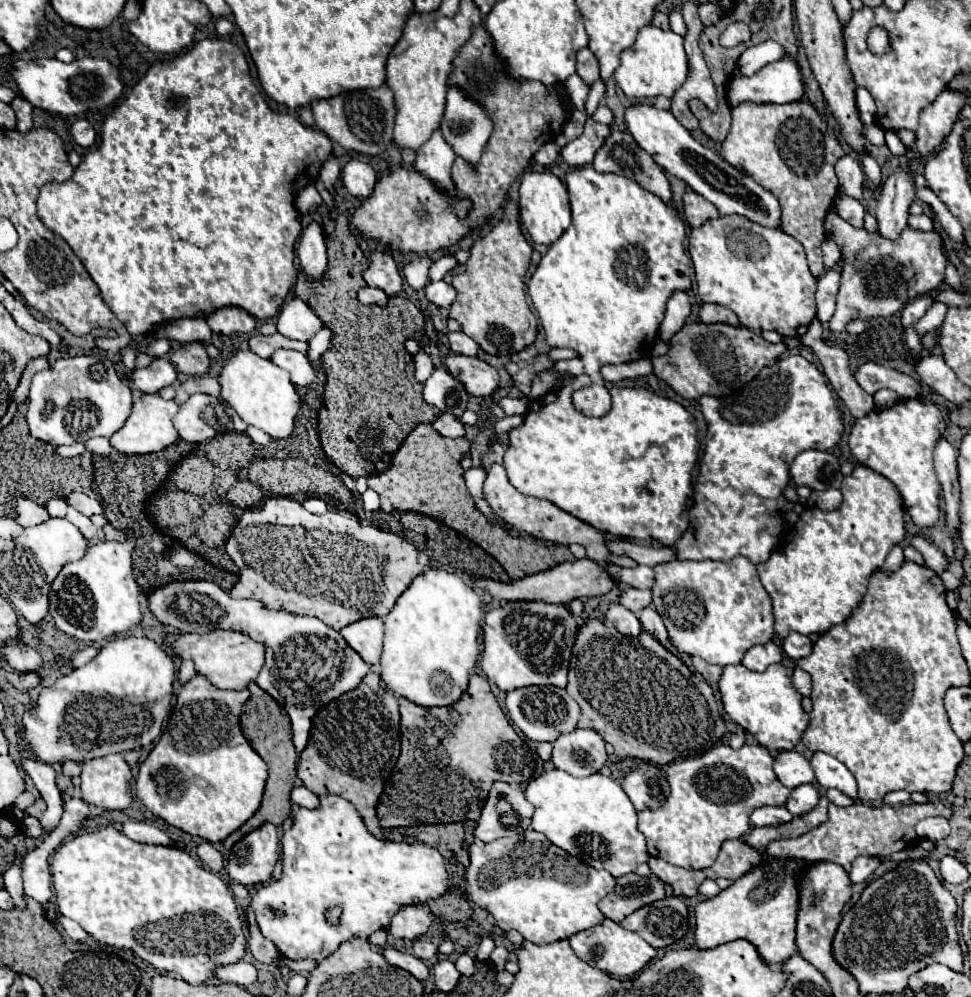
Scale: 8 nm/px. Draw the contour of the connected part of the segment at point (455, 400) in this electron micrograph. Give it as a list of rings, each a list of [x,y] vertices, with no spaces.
[[[444,365],[436,367],[424,383],[424,399],[440,411],[452,413],[454,417],[460,417],[468,407],[468,397],[470,395],[466,393],[464,385],[454,379]]]

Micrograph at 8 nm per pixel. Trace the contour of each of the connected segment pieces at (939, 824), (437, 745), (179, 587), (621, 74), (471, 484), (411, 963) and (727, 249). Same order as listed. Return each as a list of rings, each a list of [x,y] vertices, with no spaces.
[[[930,817],[916,825],[916,833],[924,839],[940,841],[950,835],[950,825],[948,825],[948,819],[944,819],[944,817]]]
[[[472,675],[466,693],[450,707],[420,707],[400,697],[400,715],[402,753],[388,783],[384,785],[382,793],[386,795],[386,799],[380,795],[380,801],[376,805],[376,815],[382,827],[412,827],[468,819],[476,821],[494,781],[518,785],[530,781],[534,775],[536,761],[532,751],[508,723],[496,697],[490,691],[488,681],[482,675]]]
[[[174,581],[174,583],[150,593],[148,607],[158,617],[160,623],[166,623],[166,625],[178,629],[180,633],[208,633],[214,629],[228,629],[228,631],[242,631],[242,633],[250,635],[252,639],[260,641],[266,647],[266,667],[262,667],[260,675],[256,677],[256,683],[286,709],[286,713],[292,721],[294,747],[298,753],[302,753],[302,749],[308,743],[312,719],[318,713],[318,709],[324,707],[326,703],[338,699],[342,693],[356,689],[360,685],[360,681],[364,679],[364,675],[368,675],[372,671],[372,667],[344,641],[344,637],[338,631],[334,631],[332,627],[324,625],[320,619],[306,617],[306,615],[294,615],[286,609],[268,609],[256,599],[236,601],[212,581]]]
[[[654,25],[642,27],[632,49],[622,51],[622,63],[614,71],[614,79],[626,97],[672,97],[682,87],[688,75],[688,57],[684,53],[684,39],[672,31],[662,31]]]
[[[480,465],[480,467],[470,467],[466,473],[466,487],[468,491],[474,495],[474,501],[478,505],[478,509],[482,509],[482,513],[486,513],[486,517],[490,517],[490,521],[498,521],[500,525],[504,525],[498,517],[494,517],[492,509],[486,505],[484,501],[484,495],[482,495],[482,485],[484,485],[484,479],[486,479],[486,469]]]
[[[386,947],[386,949],[382,951],[382,955],[384,955],[384,959],[386,959],[390,965],[408,971],[408,973],[414,975],[418,981],[424,981],[424,979],[428,979],[428,975],[430,975],[430,971],[428,971],[428,967],[424,965],[424,961],[418,959],[418,957],[414,957],[414,955],[410,955],[410,953],[402,953],[402,951],[394,949],[394,947]]]
[[[730,215],[706,221],[702,227],[692,229],[688,251],[696,271],[698,297],[704,303],[716,303],[732,309],[738,315],[740,325],[756,333],[768,329],[780,333],[782,337],[802,337],[808,331],[808,325],[816,317],[816,279],[808,269],[802,245],[794,241],[794,237],[790,237],[782,229],[766,229],[762,225],[746,221],[746,217]]]

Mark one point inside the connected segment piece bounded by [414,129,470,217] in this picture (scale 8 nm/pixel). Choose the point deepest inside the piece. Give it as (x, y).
(435, 157)

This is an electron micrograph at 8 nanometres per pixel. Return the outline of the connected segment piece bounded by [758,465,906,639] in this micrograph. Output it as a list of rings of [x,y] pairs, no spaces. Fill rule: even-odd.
[[[856,465],[852,475],[844,477],[842,481],[842,495],[844,499],[840,509],[822,511],[818,507],[806,507],[782,545],[766,563],[758,565],[760,581],[774,603],[774,631],[782,639],[792,631],[802,635],[824,633],[830,627],[846,621],[852,609],[864,597],[872,573],[884,565],[888,551],[906,539],[902,499],[886,477],[866,469],[864,465]]]

